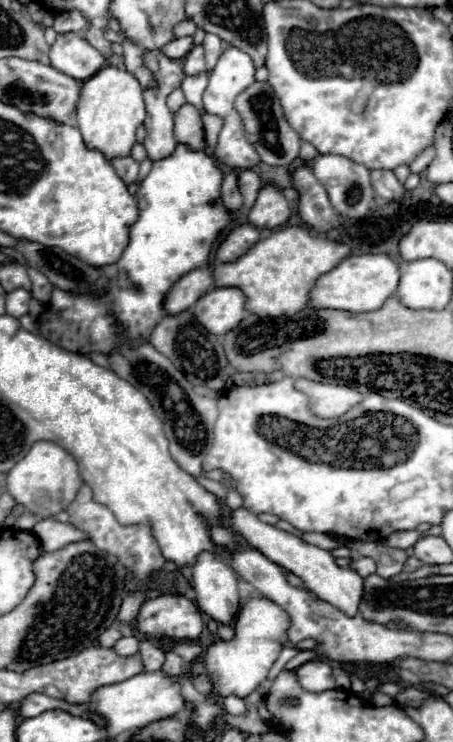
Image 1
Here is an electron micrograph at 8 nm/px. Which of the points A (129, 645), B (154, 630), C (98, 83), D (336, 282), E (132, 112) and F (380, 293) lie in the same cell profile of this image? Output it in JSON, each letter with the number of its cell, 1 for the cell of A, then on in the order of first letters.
{"A":1,"B":2,"C":3,"D":4,"E":3,"F":4}

